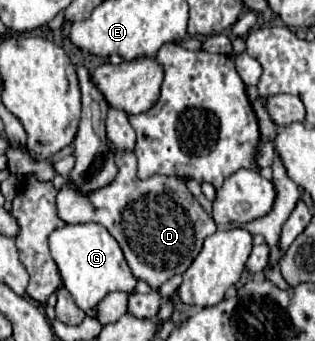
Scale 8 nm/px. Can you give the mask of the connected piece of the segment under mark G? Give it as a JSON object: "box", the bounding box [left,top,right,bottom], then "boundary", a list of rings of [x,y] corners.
{"box":[50,223,138,311],"boundary":[[[98,223],[64,225],[62,229],[56,229],[50,235],[50,251],[62,275],[64,287],[70,291],[74,303],[84,311],[98,305],[108,293],[132,293],[136,289],[138,281],[134,279],[118,241]]]}

